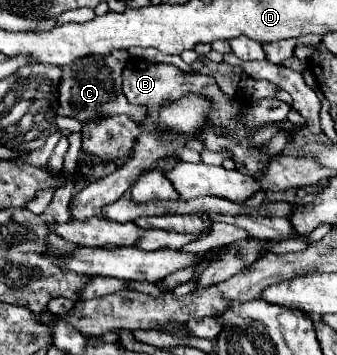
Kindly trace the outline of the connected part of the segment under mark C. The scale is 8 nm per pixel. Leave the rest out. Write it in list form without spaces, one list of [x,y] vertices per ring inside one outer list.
[[[112,51],[110,55],[86,55],[86,59],[76,59],[74,63],[60,67],[62,79],[58,87],[58,115],[76,117],[82,123],[94,117],[124,113],[136,123],[144,123],[146,107],[134,107],[126,101],[122,93],[122,69],[128,61],[128,51]]]

